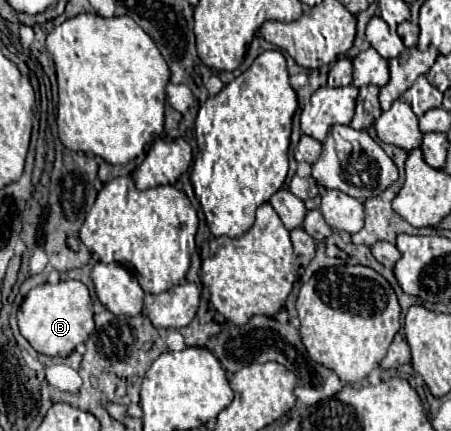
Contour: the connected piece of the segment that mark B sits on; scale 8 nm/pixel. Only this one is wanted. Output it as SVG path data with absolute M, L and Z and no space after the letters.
M63 280L57 284L41 284L31 288L17 312L17 322L21 336L39 354L67 358L77 344L85 342L95 330L87 286L79 280Z

